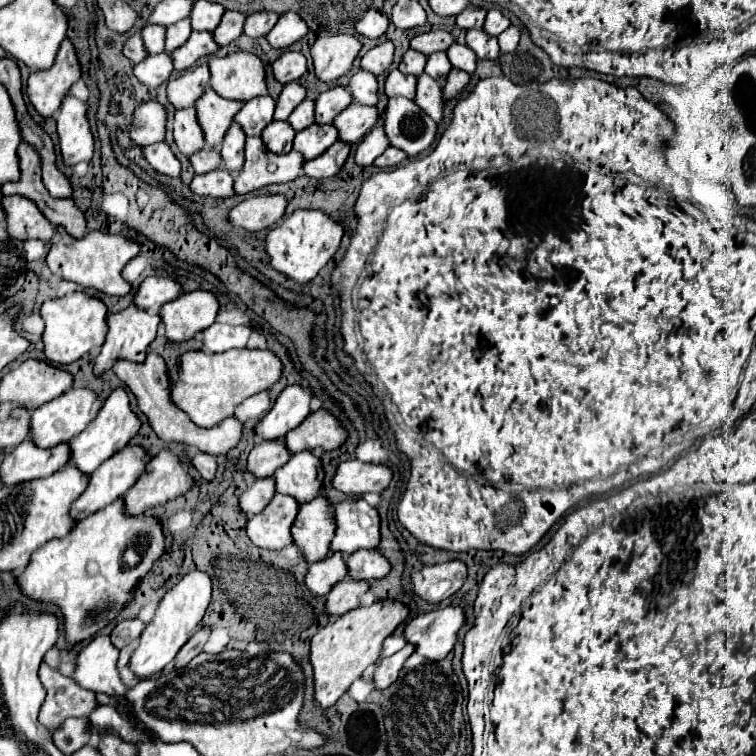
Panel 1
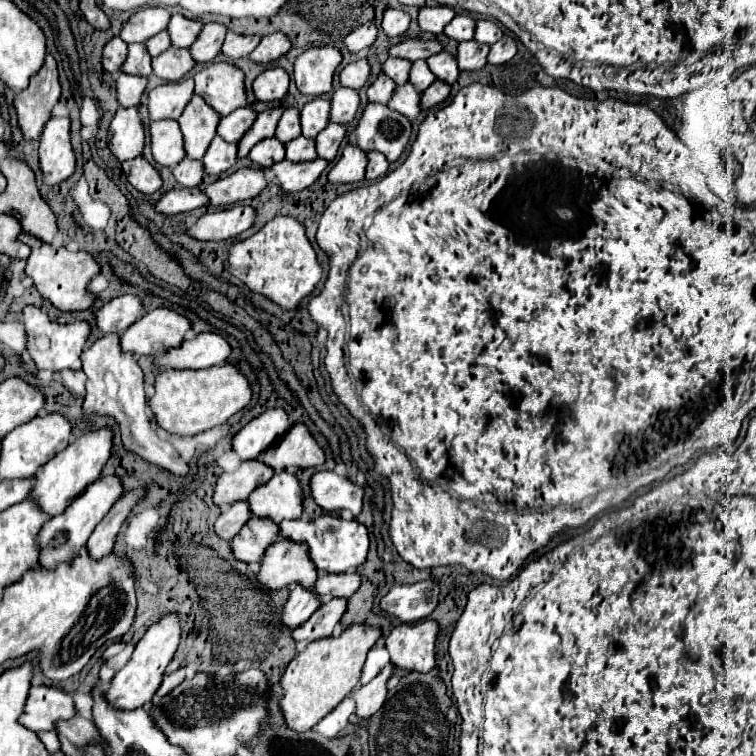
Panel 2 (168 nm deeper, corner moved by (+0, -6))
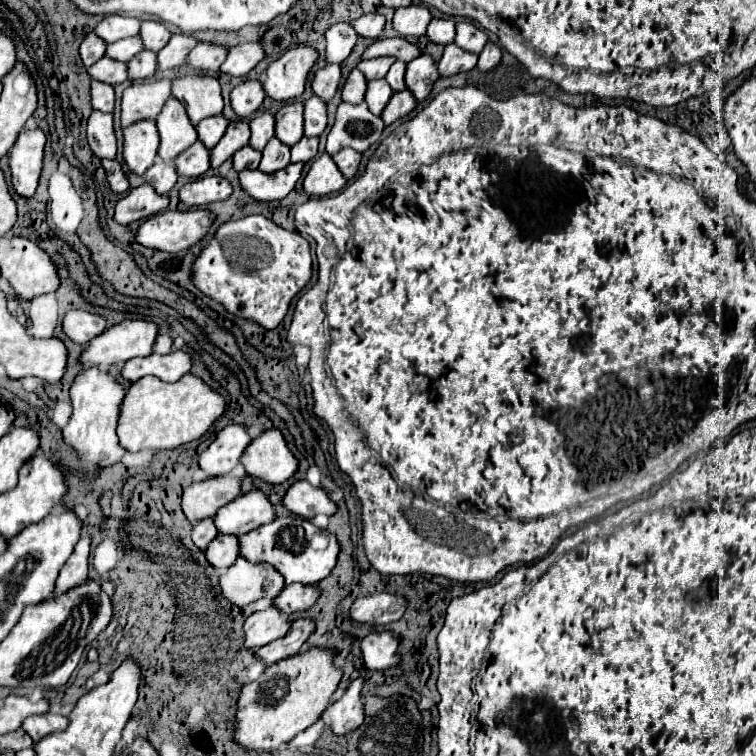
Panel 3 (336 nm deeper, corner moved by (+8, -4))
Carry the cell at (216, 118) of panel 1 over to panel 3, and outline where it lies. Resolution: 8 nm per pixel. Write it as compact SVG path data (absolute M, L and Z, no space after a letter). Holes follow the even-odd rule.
M169 98L155 120L161 136L159 158L165 162L173 162L185 148L197 142L197 128L191 124L181 100Z

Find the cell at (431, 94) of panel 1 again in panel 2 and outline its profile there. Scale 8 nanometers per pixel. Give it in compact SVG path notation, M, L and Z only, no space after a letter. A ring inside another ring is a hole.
M403 84L403 86L395 86L391 100L387 102L387 106L403 116L407 116L409 120L415 120L421 114L421 108L417 108L419 102L419 90L413 90L413 86Z

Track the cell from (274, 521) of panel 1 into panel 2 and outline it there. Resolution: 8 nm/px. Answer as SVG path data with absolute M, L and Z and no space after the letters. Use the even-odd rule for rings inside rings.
M257 518L249 520L241 528L237 538L231 540L231 552L235 560L247 562L247 564L259 562L265 548L273 544L273 538L277 538L275 532L277 532L277 524L269 522L267 518L265 522L257 522Z

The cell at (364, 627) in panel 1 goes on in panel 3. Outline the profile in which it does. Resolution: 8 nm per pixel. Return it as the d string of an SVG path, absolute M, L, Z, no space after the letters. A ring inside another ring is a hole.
M307 648L305 652L271 664L255 682L245 684L237 708L235 740L253 752L265 752L279 748L281 742L295 738L315 724L343 678L343 670L333 660L333 652Z

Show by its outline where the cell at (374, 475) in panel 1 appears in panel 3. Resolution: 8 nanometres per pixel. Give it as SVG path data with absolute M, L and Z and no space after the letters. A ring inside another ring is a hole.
M307 480L293 482L283 498L283 504L295 516L301 516L307 520L317 516L317 514L333 516L337 512L337 502L333 502L329 498L329 492L325 492L319 486L309 484Z

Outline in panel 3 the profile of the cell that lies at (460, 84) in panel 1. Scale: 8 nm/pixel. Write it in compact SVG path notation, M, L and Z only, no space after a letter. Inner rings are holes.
M409 90L395 92L395 94L391 96L391 102L387 104L387 108L383 110L381 118L383 118L385 124L391 124L391 122L395 122L395 120L407 116L411 110L415 110L417 104L419 104L419 102L413 100L413 94L411 94Z

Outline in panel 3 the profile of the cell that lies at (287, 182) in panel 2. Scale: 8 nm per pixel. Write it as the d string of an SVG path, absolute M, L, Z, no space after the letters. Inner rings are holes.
M289 164L283 170L277 170L273 174L265 174L261 170L245 170L239 174L243 190L253 196L255 200L281 200L285 198L297 184L301 176L303 164Z

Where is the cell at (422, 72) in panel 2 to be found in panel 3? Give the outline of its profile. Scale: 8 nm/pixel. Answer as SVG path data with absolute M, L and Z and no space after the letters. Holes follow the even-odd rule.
M395 60L395 64L391 66L391 70L389 70L387 78L385 78L385 80L389 82L389 86L391 86L395 92L405 90L405 68L407 68L405 62Z

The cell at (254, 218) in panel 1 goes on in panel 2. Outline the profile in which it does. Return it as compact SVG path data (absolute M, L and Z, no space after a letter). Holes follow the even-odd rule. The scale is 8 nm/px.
M233 206L219 212L207 212L195 224L185 228L185 234L201 242L229 240L253 226L255 210L251 206Z

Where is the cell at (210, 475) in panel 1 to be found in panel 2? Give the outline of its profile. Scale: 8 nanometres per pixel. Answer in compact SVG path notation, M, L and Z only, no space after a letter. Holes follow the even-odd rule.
M111 334L109 338L99 338L93 344L89 344L83 354L83 372L87 376L87 394L83 402L85 416L111 416L119 424L121 442L123 448L139 458L143 458L149 464L161 466L175 476L185 476L189 472L189 466L185 460L179 458L177 450L171 446L169 438L165 434L157 432L151 426L151 414L149 406L145 406L145 390L143 390L143 372L129 354L121 354L119 348L119 336Z

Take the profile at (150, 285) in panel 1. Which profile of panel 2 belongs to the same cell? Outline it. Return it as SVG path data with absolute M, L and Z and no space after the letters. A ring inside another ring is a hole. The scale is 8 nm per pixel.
M121 296L95 310L95 328L99 334L121 334L143 314L139 296Z

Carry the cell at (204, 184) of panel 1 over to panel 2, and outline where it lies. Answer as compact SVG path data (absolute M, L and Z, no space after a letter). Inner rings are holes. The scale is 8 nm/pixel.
M173 188L169 192L165 192L155 204L155 212L159 214L179 214L179 212L187 212L187 210L195 210L205 206L209 200L205 198L205 194L199 188L189 188L189 190L181 190L181 188Z

